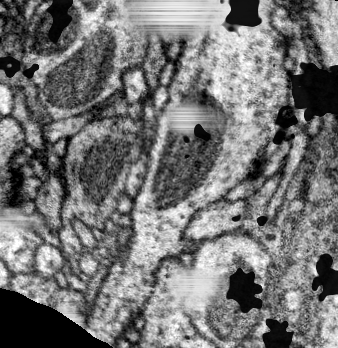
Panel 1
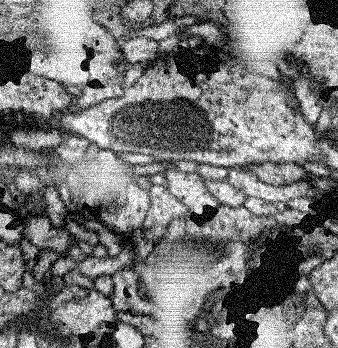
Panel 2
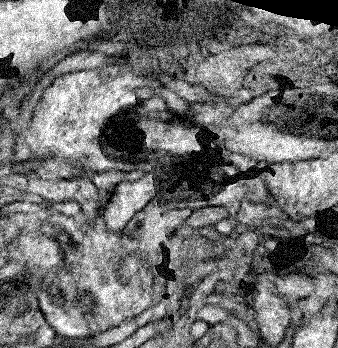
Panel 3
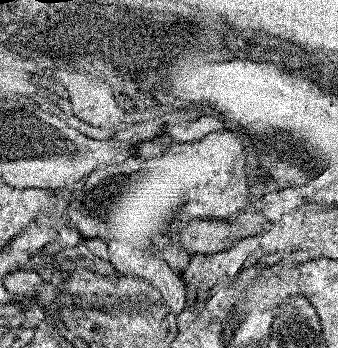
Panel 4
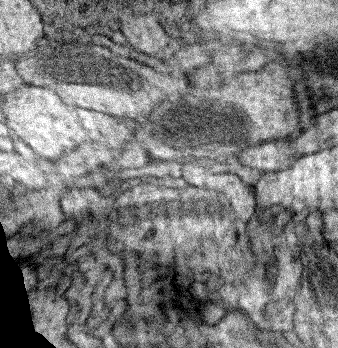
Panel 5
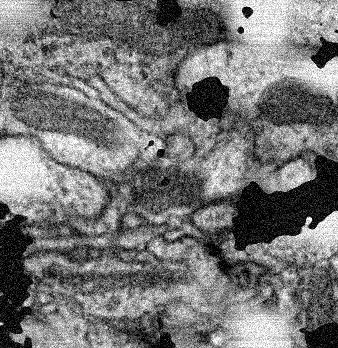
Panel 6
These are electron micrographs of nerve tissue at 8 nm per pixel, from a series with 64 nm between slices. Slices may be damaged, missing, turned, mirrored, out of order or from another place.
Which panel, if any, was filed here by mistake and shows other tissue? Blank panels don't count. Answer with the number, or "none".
none

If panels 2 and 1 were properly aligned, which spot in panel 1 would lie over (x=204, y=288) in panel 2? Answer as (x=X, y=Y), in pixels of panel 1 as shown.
(x=67, y=50)

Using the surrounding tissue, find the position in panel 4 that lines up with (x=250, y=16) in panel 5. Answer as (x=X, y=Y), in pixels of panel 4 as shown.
(x=197, y=87)

